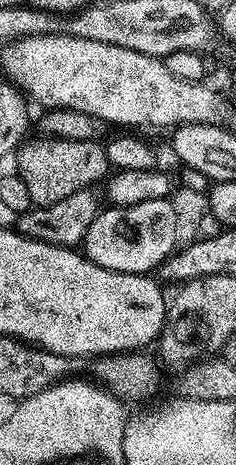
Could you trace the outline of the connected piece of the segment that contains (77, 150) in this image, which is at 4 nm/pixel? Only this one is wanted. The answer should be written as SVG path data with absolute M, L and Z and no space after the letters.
M45 136L32 138L23 141L16 151L16 172L24 184L28 184L28 196L34 206L56 204L56 200L64 200L72 196L72 192L89 190L95 185L93 182L101 183L111 169L105 145L101 141L64 140Z

